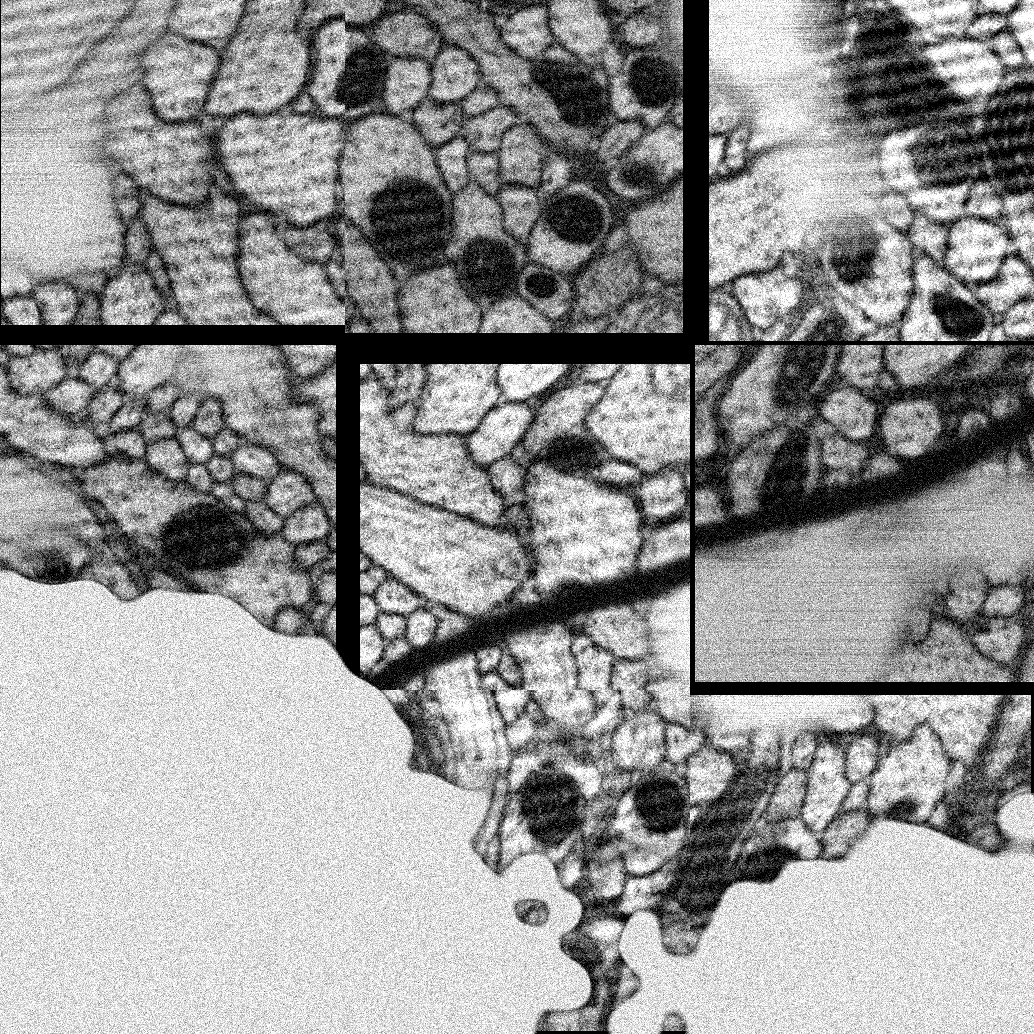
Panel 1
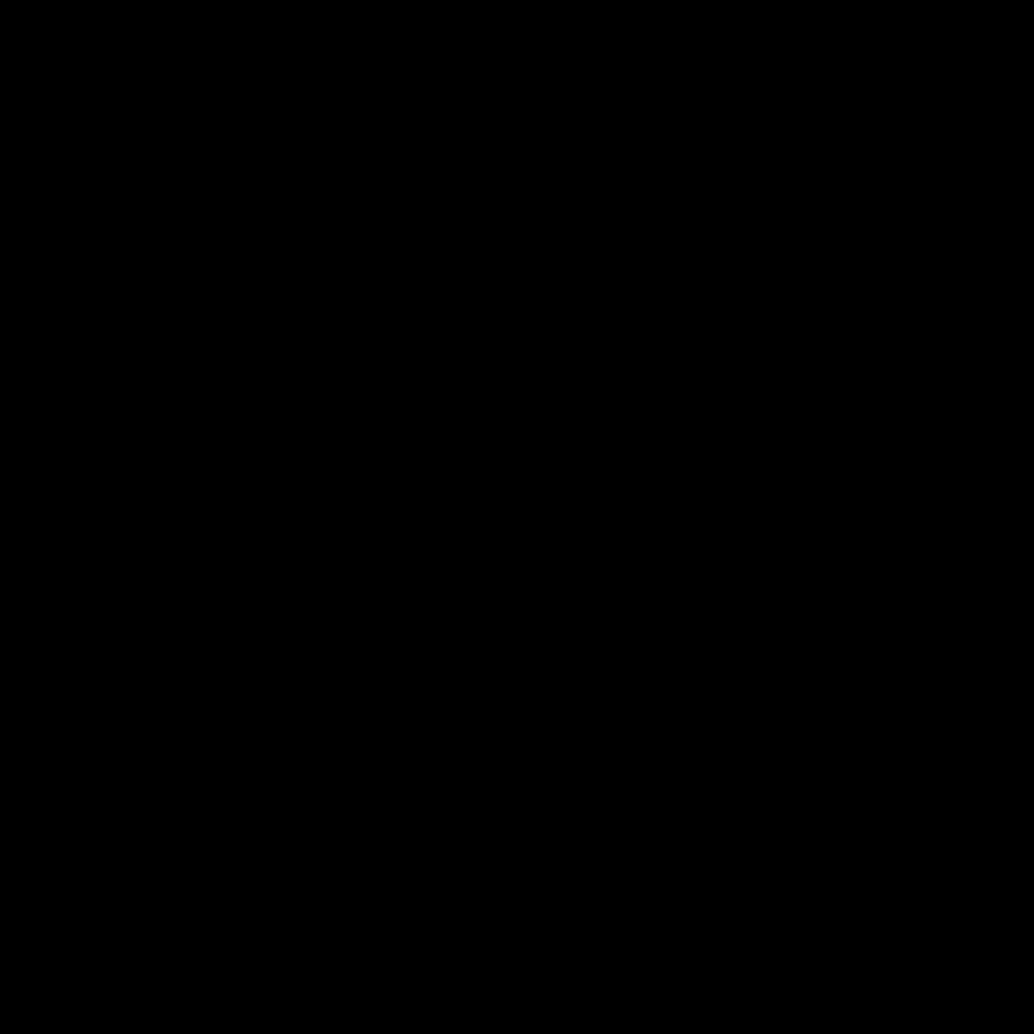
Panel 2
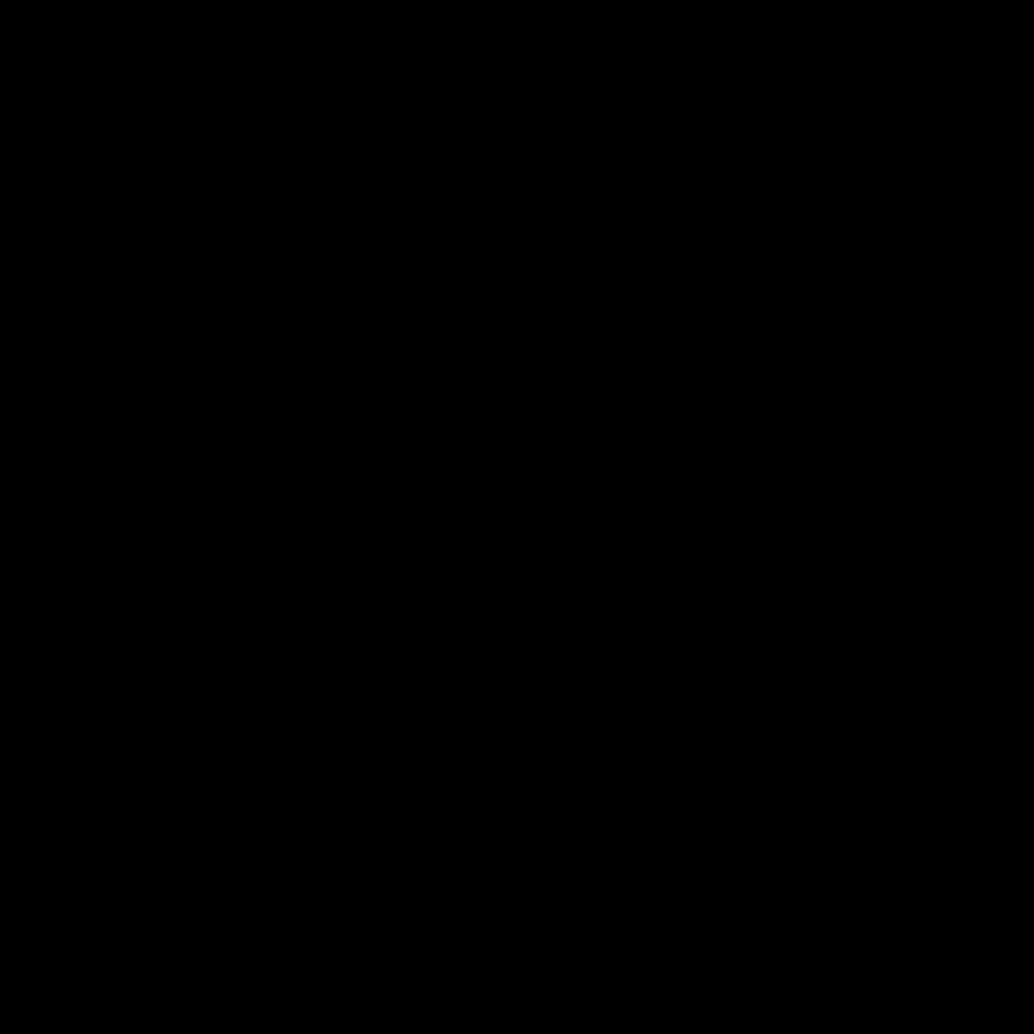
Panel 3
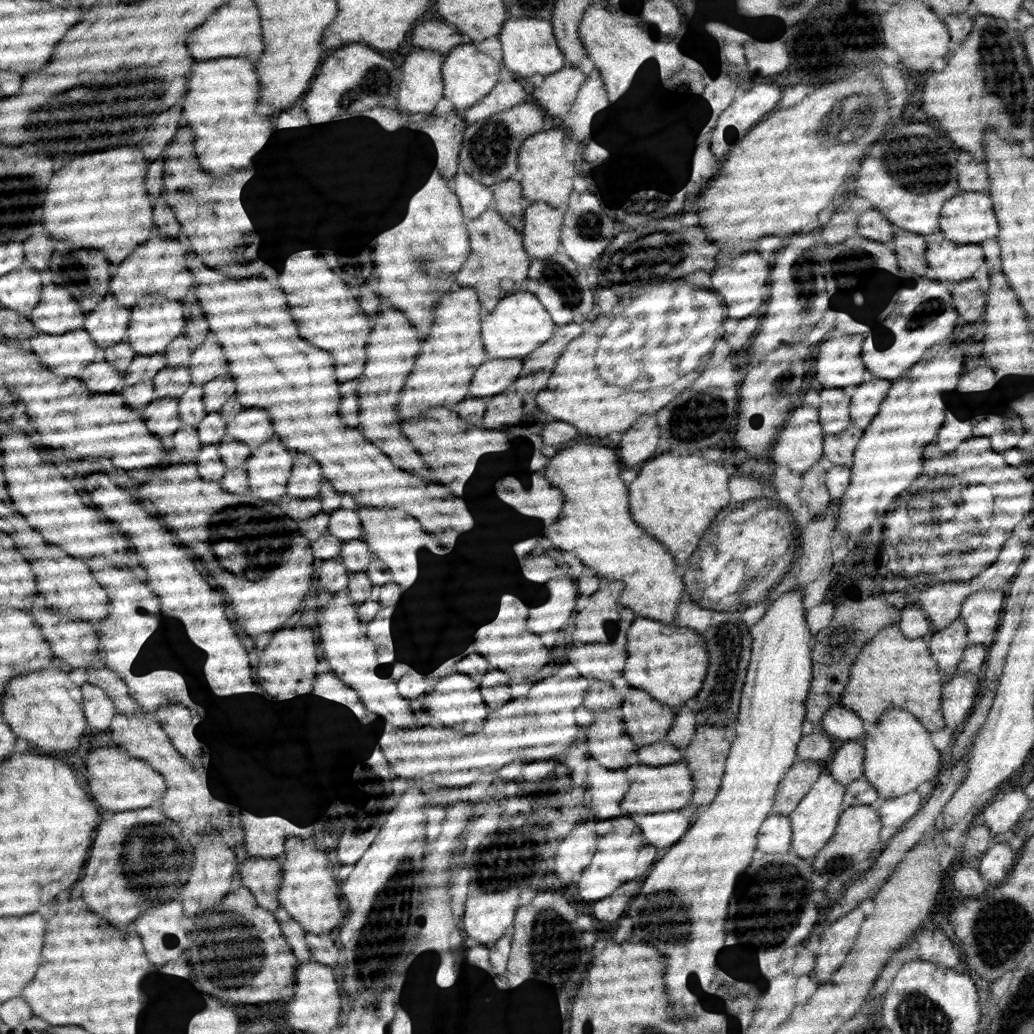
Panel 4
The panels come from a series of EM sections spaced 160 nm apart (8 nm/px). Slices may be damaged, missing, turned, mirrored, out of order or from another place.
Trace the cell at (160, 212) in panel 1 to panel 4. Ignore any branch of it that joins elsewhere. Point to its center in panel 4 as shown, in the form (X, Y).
(273, 370)

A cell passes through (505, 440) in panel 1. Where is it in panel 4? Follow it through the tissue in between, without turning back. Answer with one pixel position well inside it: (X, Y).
(496, 375)

